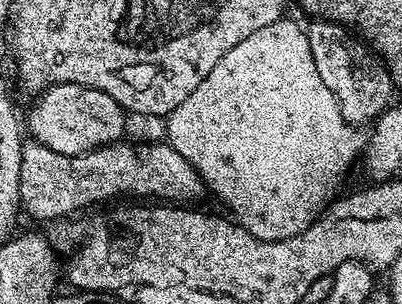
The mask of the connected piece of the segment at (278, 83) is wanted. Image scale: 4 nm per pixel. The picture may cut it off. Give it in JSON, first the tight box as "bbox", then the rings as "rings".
{"bbox":[165,17,365,241],"rings":[[[290,17],[278,19],[273,25],[245,37],[245,41],[241,41],[237,45],[233,45],[233,49],[229,49],[229,53],[225,53],[225,57],[221,57],[221,61],[217,61],[217,65],[213,65],[213,73],[209,73],[209,77],[205,77],[201,81],[201,85],[197,85],[197,89],[193,89],[193,93],[189,93],[189,97],[185,101],[181,101],[181,105],[177,105],[177,109],[173,109],[171,114],[166,116],[165,123],[167,123],[166,142],[170,143],[173,149],[177,149],[177,153],[181,153],[181,157],[185,157],[197,168],[199,176],[203,178],[206,190],[210,194],[212,191],[232,211],[230,214],[234,216],[239,226],[245,228],[249,233],[253,233],[253,237],[265,241],[288,239],[309,229],[312,223],[323,214],[328,204],[336,198],[335,190],[338,189],[343,174],[350,169],[354,159],[356,162],[360,158],[365,147],[364,136],[359,136],[355,132],[358,130],[343,119],[339,102],[335,100],[333,93],[329,93],[325,81],[321,81],[321,73],[317,73],[317,65],[313,61],[313,53],[309,47],[306,30],[302,26],[299,28]]]}

